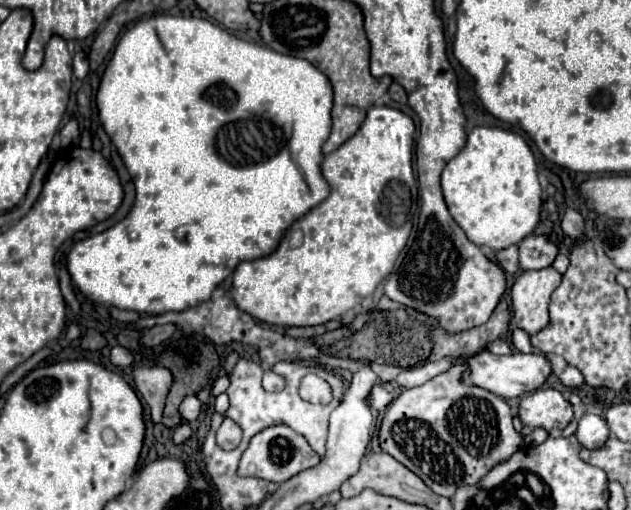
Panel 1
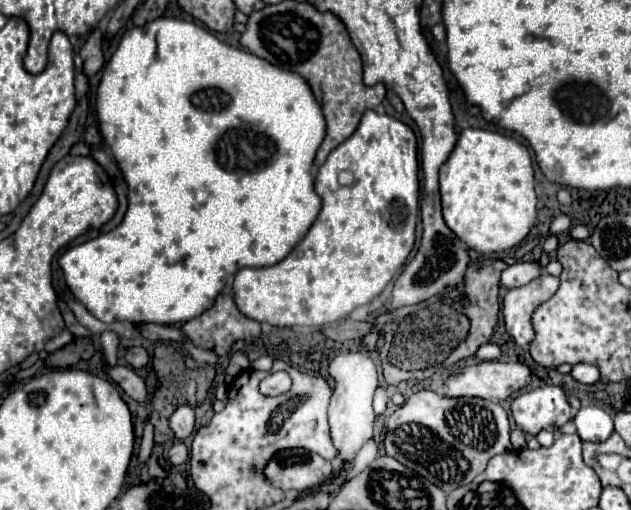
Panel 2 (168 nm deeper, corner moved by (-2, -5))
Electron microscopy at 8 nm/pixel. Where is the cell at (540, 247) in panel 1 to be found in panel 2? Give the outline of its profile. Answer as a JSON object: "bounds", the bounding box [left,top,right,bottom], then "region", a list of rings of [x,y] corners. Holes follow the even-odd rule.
{"bounds":[501,262,543,288],"region":[[[517,262],[513,266],[509,266],[507,270],[503,270],[501,274],[501,286],[505,288],[519,288],[535,278],[539,278],[543,272],[539,262]]]}

